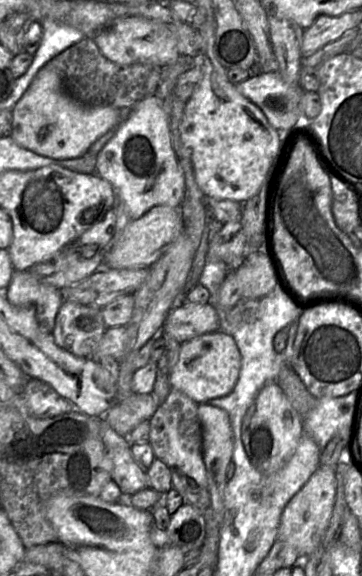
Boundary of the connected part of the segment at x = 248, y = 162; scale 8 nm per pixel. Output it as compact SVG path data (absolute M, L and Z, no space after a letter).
M196 56L203 78L186 102L180 126L181 142L189 152L195 180L207 199L240 203L253 197L275 161L285 135L276 130L263 111L229 81L228 70L217 58Z

